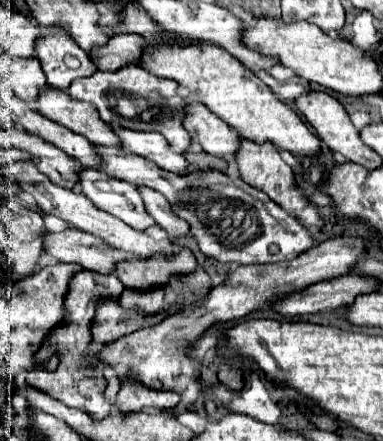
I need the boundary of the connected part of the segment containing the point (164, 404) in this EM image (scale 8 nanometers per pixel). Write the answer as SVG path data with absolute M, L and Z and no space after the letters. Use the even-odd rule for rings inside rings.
M126 380L122 382L122 388L118 392L118 404L120 412L140 412L144 408L160 408L160 410L170 410L178 404L178 396L170 392L154 392L146 390L142 384Z

